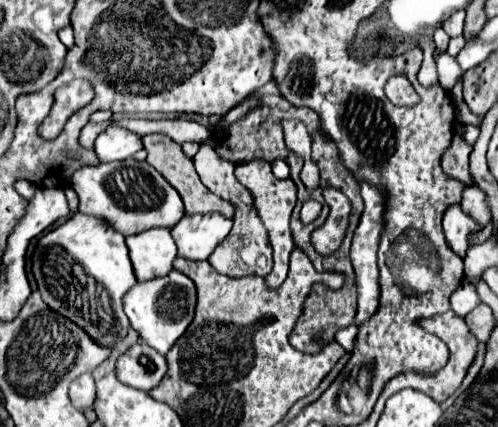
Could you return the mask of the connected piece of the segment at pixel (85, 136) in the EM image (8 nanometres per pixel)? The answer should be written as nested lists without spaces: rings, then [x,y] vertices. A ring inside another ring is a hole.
[[[111,119],[102,123],[88,123],[80,133],[79,144],[86,148],[92,149],[94,146],[94,141],[97,136],[106,130],[106,128],[111,124]]]

